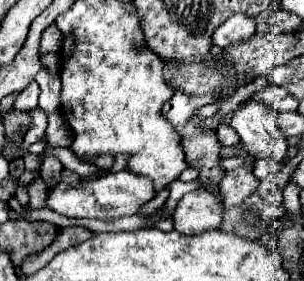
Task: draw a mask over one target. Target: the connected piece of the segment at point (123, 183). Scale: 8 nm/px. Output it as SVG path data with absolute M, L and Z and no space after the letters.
M119 171L119 173L107 173L97 179L89 179L85 183L81 181L81 185L77 185L77 187L59 183L59 185L55 185L55 189L51 189L47 193L45 207L61 213L65 217L93 217L93 219L109 221L109 219L117 219L117 217L125 217L125 215L135 215L139 211L139 207L153 197L155 197L153 185L149 185L149 181L145 181L145 177L137 177L135 173L129 173L129 171Z

